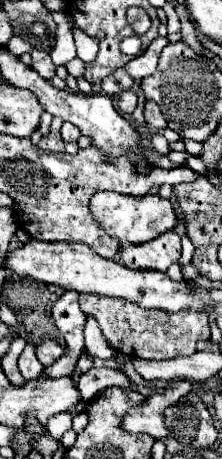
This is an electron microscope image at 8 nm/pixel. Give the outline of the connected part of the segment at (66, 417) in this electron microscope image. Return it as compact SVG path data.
M62 412L62 414L48 418L48 428L46 428L48 436L52 436L54 440L60 440L62 434L72 428L72 418L74 418L72 412Z

